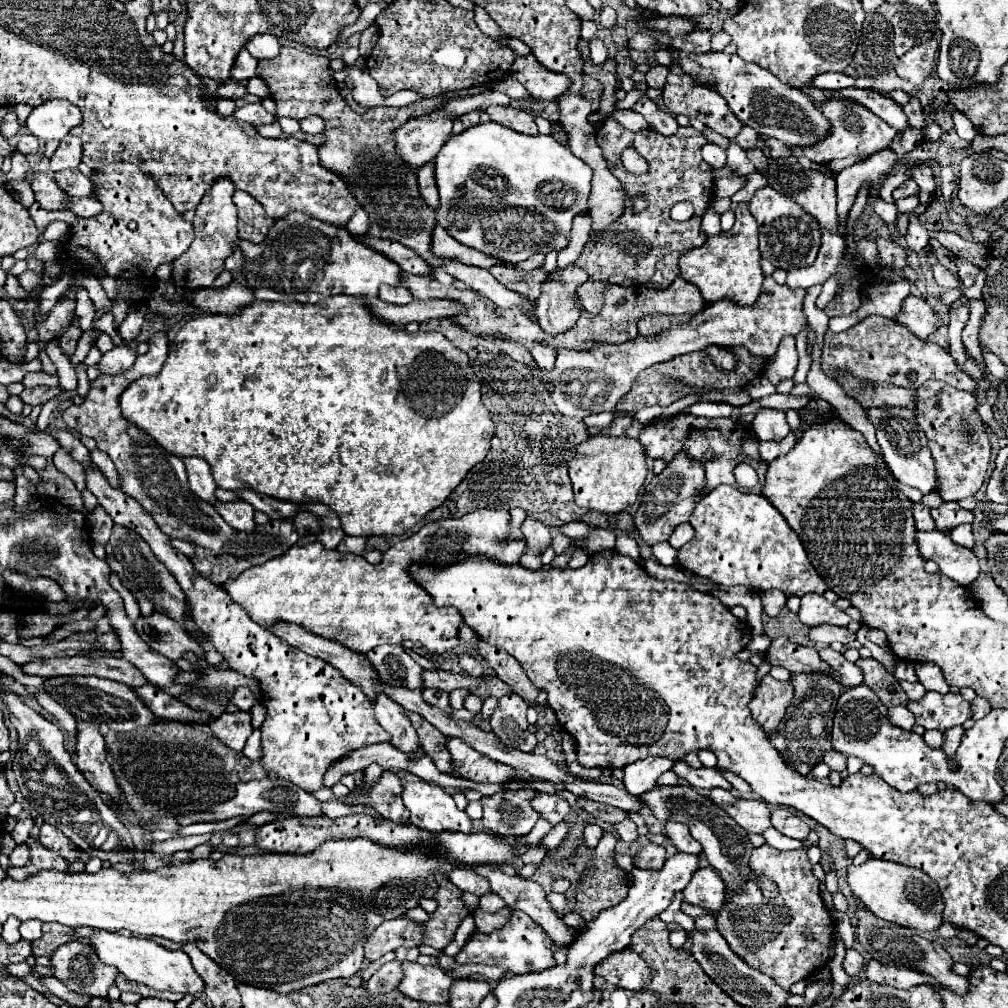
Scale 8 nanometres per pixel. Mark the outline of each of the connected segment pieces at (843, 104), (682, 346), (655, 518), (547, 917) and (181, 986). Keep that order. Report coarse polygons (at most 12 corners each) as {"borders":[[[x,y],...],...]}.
{"borders":[[[826,100],[816,108],[832,120],[814,146],[792,148],[824,164],[868,158],[898,134],[852,100]],[[764,278],[752,306],[594,350],[558,350],[552,400],[568,418],[614,410],[658,362],[744,346],[774,356],[806,328],[804,290]],[[680,452],[644,486],[634,514],[648,546],[688,522],[702,464]],[[494,864],[476,870],[510,908],[526,912],[558,948],[576,932],[564,926],[534,880],[508,876]],[[98,930],[96,956],[154,990],[204,992],[182,950]]]}

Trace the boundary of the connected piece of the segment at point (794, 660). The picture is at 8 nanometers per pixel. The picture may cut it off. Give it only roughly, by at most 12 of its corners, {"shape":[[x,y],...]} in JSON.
{"shape":[[772,640],[762,656],[770,666],[790,672],[832,670],[816,648]]}

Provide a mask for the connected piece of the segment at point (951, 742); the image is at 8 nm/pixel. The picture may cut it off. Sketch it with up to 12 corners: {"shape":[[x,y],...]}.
{"shape":[[954,726],[944,734],[942,750],[948,758],[954,756],[962,726]]}

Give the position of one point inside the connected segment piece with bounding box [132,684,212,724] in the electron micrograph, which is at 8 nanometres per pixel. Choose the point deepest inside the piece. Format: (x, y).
(166, 706)

